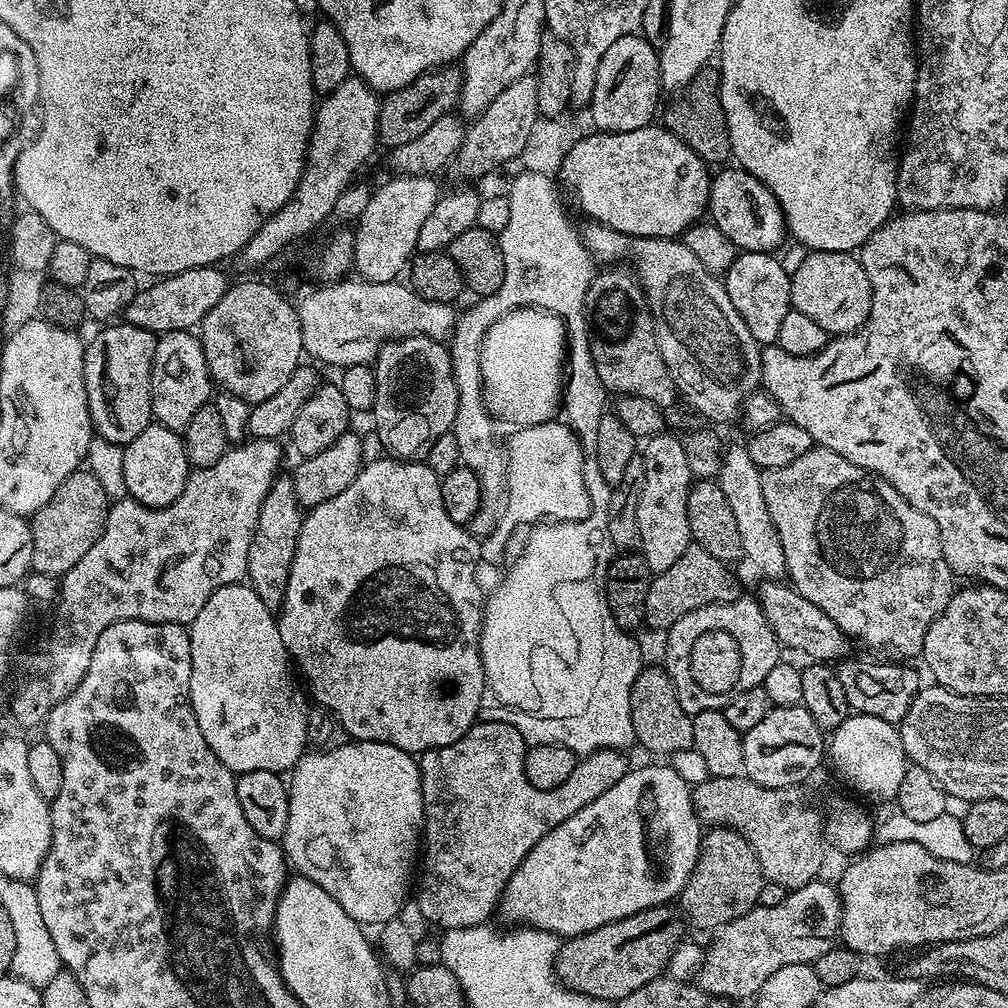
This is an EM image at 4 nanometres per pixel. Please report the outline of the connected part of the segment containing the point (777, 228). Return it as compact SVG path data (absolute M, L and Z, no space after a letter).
M724 166L719 169L720 173L712 176L712 185L708 191L708 207L707 215L710 217L711 223L718 226L718 230L722 230L722 234L726 234L726 238L730 238L730 242L734 242L737 250L746 252L767 252L775 253L776 247L783 240L786 240L786 229L784 226L784 212L778 206L778 202L774 198L774 194L770 194L770 190L762 182L758 182L758 178L754 178L754 174L750 174L746 169L739 166Z

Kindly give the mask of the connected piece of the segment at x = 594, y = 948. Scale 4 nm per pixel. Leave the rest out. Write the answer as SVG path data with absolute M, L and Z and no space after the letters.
M675 907L647 908L638 914L630 914L618 922L598 926L598 930L593 932L565 939L560 945L560 954L556 958L556 977L571 992L581 992L605 1002L611 1000L619 1002L622 998L626 998L626 994L634 994L634 990L646 986L646 982L654 982L659 976L665 975L674 950L685 936L685 921Z

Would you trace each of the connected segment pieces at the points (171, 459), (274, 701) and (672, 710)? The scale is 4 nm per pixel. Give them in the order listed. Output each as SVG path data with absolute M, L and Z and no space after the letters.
M155 422L148 424L138 438L123 445L122 467L126 473L126 490L131 499L147 508L165 508L182 494L190 475L181 433Z
M244 582L239 584L231 584L230 586L222 586L218 590L214 590L214 594L210 594L210 599L206 601L206 606L202 606L202 610L198 610L198 618L194 618L190 627L188 628L188 637L190 638L190 702L194 710L194 718L198 722L198 730L202 730L202 738L206 738L206 742L210 746L210 750L214 750L214 754L221 762L225 764L233 774L241 772L249 772L250 770L270 770L271 772L278 772L281 774L287 773L300 761L301 756L304 755L308 748L308 739L306 738L306 722L308 721L308 710L310 707L309 701L306 699L306 692L303 687L296 685L298 681L297 673L294 671L293 661L290 659L286 646L282 642L282 634L280 633L280 626L277 617L274 615L273 609L266 606L266 602L262 602L262 598L258 598L258 594L254 594L254 590Z
M641 667L638 678L634 678L634 690L630 690L630 714L636 735L636 744L646 751L653 752L656 758L671 758L678 750L692 747L694 726L692 716L682 710L674 682L668 676L667 667Z

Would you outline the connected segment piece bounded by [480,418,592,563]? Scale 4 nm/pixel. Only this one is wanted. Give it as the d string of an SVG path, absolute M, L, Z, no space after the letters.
M550 419L542 424L519 427L504 442L507 452L506 505L496 528L481 541L481 559L500 561L510 536L520 526L542 521L584 521L592 513L584 450L576 432L565 421Z

